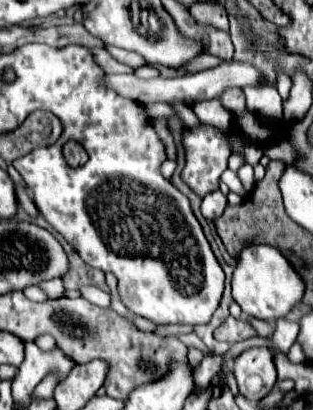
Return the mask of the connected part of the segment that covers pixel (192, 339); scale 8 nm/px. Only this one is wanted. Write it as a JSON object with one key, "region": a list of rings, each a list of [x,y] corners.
{"region":[[[194,332],[189,334],[181,334],[178,336],[178,339],[182,341],[187,347],[196,346],[198,349],[203,350],[205,356],[210,355],[210,352],[206,348],[205,344]]]}

